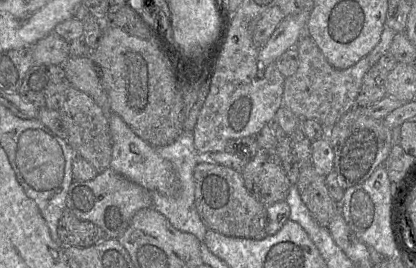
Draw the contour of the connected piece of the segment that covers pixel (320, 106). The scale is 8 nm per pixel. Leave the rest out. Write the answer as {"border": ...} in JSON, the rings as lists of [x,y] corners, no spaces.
{"border":[[[306,33],[296,44],[296,49],[299,66],[297,71],[284,81],[283,107],[290,110],[299,120],[317,121],[328,131],[356,106],[356,98],[360,92],[363,77],[372,65],[368,57],[364,57],[345,70],[335,69]]]}

